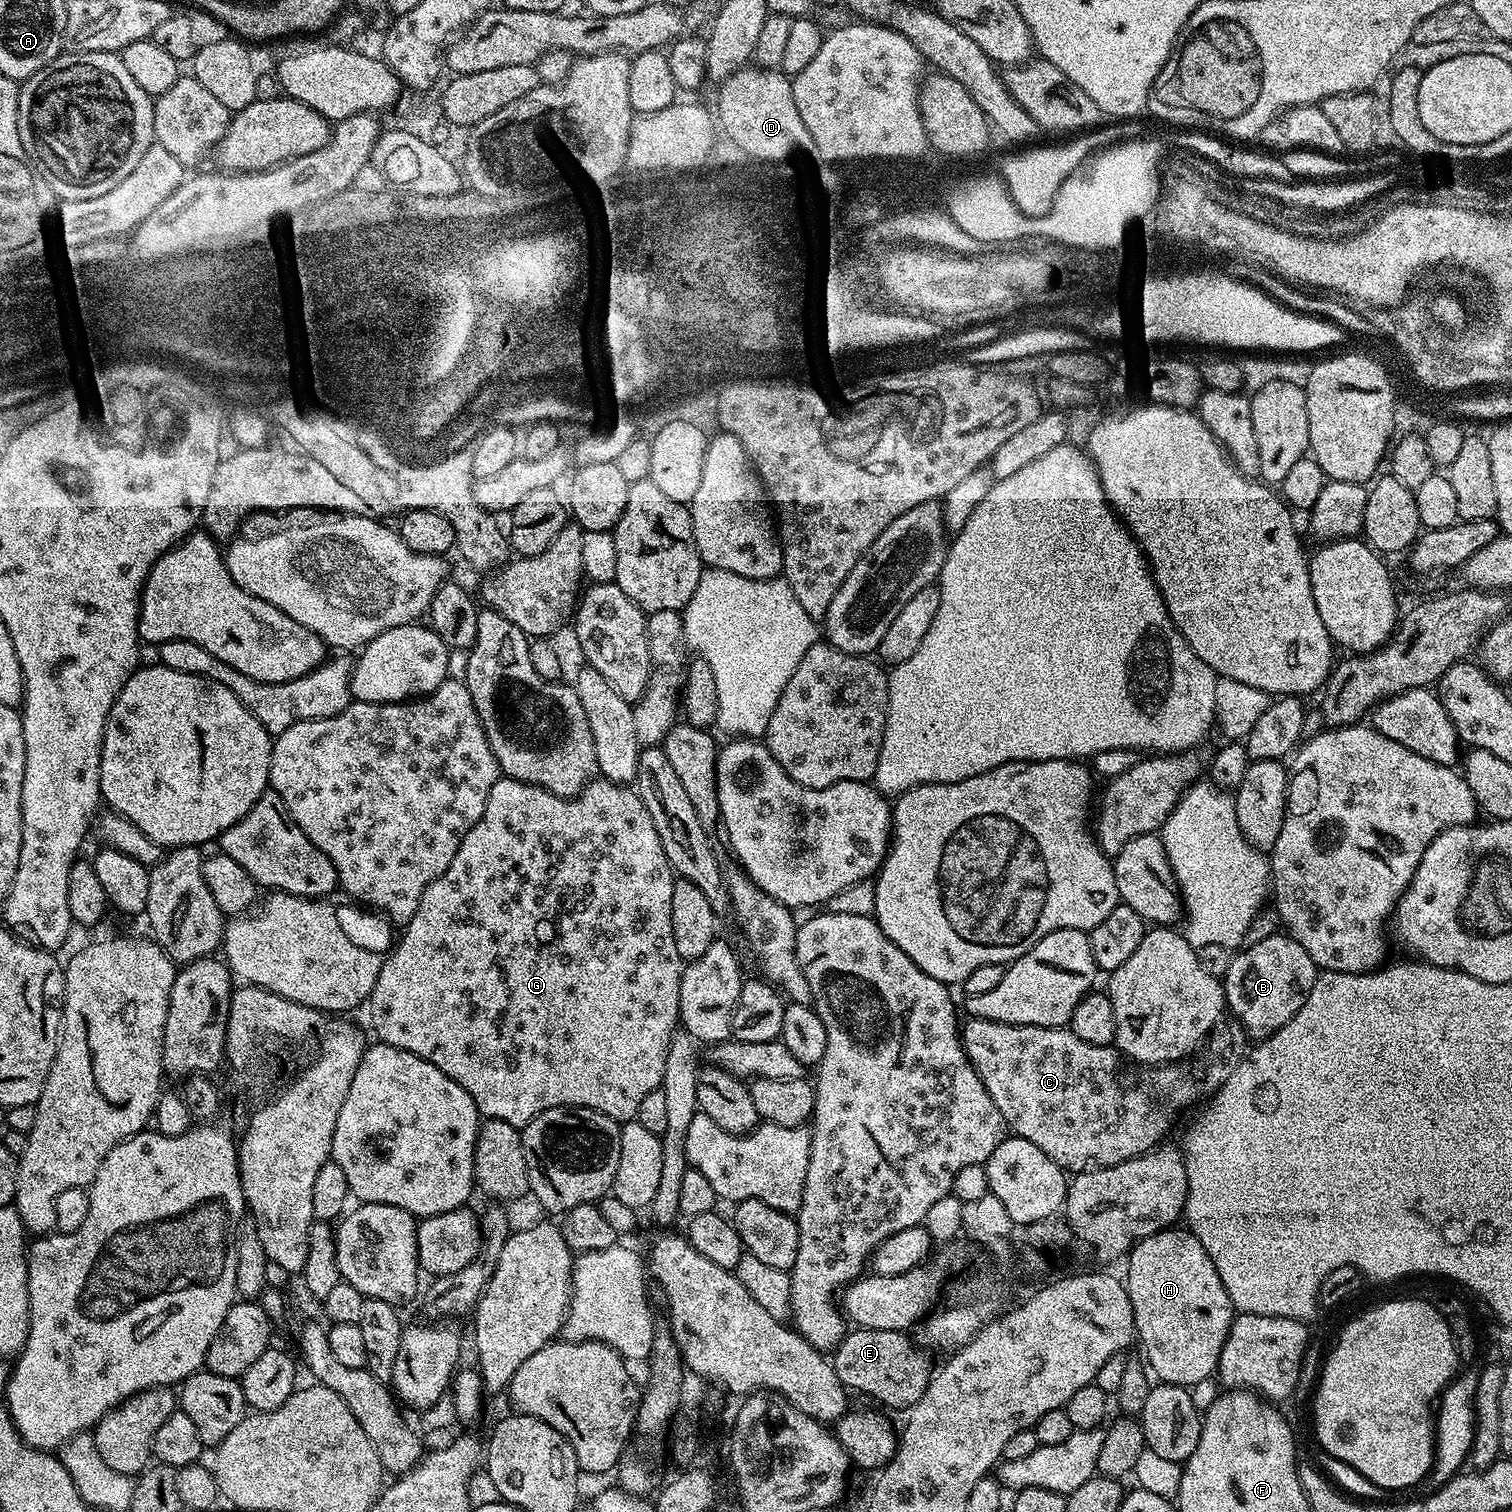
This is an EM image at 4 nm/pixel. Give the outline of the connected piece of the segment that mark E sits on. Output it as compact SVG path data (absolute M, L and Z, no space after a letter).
M853 1327L845 1331L839 1346L831 1353L832 1368L845 1388L853 1393L865 1392L878 1403L885 1404L880 1405L885 1409L907 1410L922 1398L922 1394L926 1394L926 1386L932 1381L934 1371L934 1364L928 1361L927 1354L919 1352L910 1337L894 1330Z

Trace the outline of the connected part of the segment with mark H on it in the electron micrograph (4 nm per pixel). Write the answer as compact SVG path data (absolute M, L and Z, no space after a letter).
M1173 1226L1139 1240L1126 1263L1126 1287L1134 1310L1136 1336L1144 1347L1151 1375L1166 1384L1202 1383L1219 1369L1222 1346L1234 1319L1230 1294L1222 1286L1210 1254L1192 1232Z

